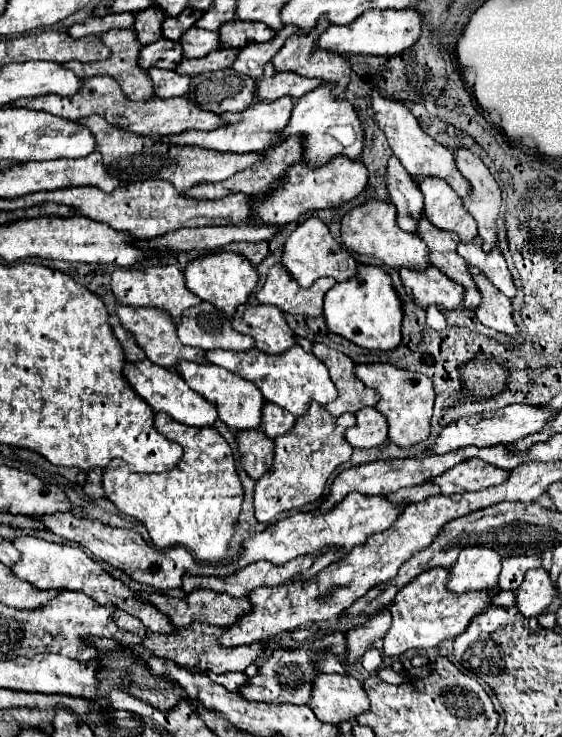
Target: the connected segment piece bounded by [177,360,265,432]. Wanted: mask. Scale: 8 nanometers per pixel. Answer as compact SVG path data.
M179 362L177 372L183 376L183 380L195 390L199 392L203 398L207 398L209 402L217 404L219 410L219 418L235 432L241 430L257 430L261 426L261 418L263 418L263 394L259 394L257 386L251 386L251 382L247 382L245 378L239 378L237 374L231 374L229 370L223 370L219 366L203 366L203 364L195 364L195 362Z

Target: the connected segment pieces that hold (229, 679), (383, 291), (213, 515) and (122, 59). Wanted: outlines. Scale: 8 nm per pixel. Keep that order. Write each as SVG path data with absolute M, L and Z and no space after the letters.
M187 668L187 670L191 670L191 674L207 674L211 680L215 680L217 684L221 684L221 686L225 686L227 690L231 690L231 692L235 692L241 684L245 684L247 682L247 676L245 674L241 674L241 672L225 672L225 674L213 674L213 672L209 672L209 670L201 670L201 668Z
M359 264L359 272L355 278L341 284L337 282L325 294L323 316L331 332L367 350L395 350L403 338L401 334L403 306L393 288L391 276L379 266Z
M155 414L155 428L165 438L183 446L183 460L179 462L179 466L163 474L139 474L139 472L131 472L129 466L125 466L125 462L115 460L103 472L105 496L119 508L119 512L143 522L157 548L183 546L191 550L199 560L225 562L229 544L231 544L231 536L235 530L235 522L241 512L241 502L243 502L243 486L237 476L233 452L227 440L217 432L217 428L183 426L181 422L167 418L167 414Z
M109 30L107 34L101 34L103 44L107 44L111 48L111 58L107 58L105 62L67 62L65 66L71 68L77 76L91 78L91 76L99 76L99 74L107 74L119 80L123 94L131 100L151 100L155 98L155 88L151 86L151 78L147 78L147 70L143 70L139 66L139 50L143 48L143 44L139 42L135 30Z

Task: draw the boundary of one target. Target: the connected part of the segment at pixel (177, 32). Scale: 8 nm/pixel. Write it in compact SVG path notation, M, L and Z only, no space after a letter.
M185 8L179 16L165 18L165 22L163 22L163 36L171 38L171 40L179 40L201 16L203 16L203 10Z

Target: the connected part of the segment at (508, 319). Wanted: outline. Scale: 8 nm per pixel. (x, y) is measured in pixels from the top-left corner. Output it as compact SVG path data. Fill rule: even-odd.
M469 266L469 268L471 268L471 276L483 296L481 306L475 310L477 320L483 326L503 332L507 336L519 336L519 328L513 320L511 300L507 296L499 294L499 290L495 290L495 286L489 282L489 278L483 272L479 272L475 266Z

